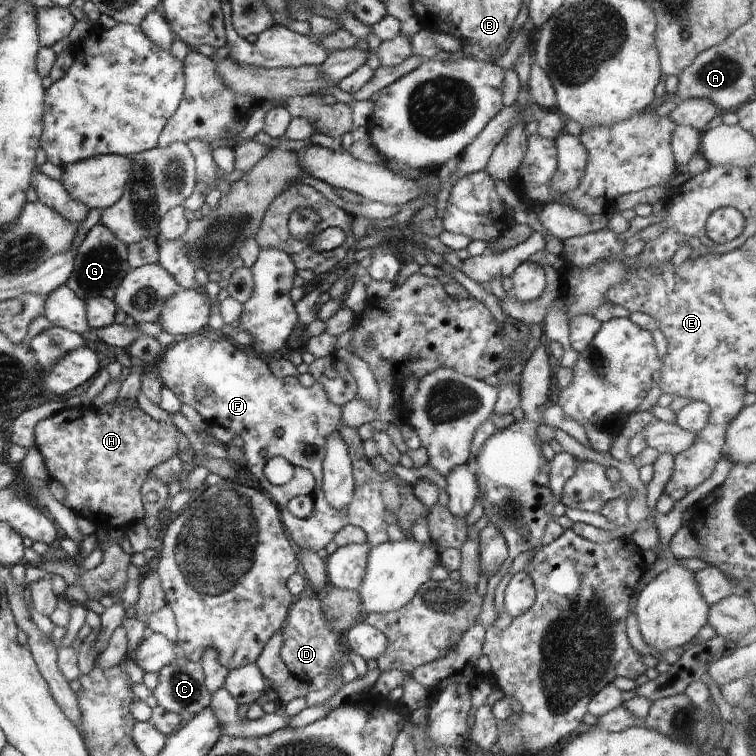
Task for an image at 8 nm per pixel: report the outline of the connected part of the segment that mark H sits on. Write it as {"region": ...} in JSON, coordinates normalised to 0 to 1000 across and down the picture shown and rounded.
{"region":[[[180,528],[156,530],[144,541],[123,537],[82,540],[74,548],[56,554],[46,563],[46,587],[60,611],[67,635],[75,635],[85,646],[81,663],[102,683],[124,690],[127,698],[140,704],[167,701],[176,690],[192,684],[185,646],[205,616],[220,611],[235,599],[238,565],[229,560],[209,558],[185,541]]]}

